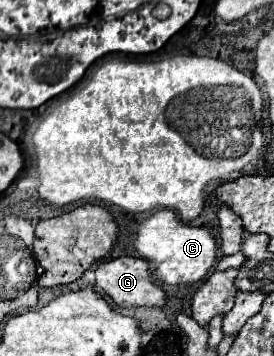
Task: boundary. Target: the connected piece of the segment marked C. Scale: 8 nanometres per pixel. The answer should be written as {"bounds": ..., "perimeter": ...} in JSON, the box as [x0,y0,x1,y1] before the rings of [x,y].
{"bounds":[134,209,218,285],"perimeter":[[[158,209],[138,225],[134,249],[142,259],[148,261],[156,281],[164,285],[190,285],[206,279],[218,259],[216,241],[210,231],[204,227],[182,225],[178,215],[170,209]]]}

